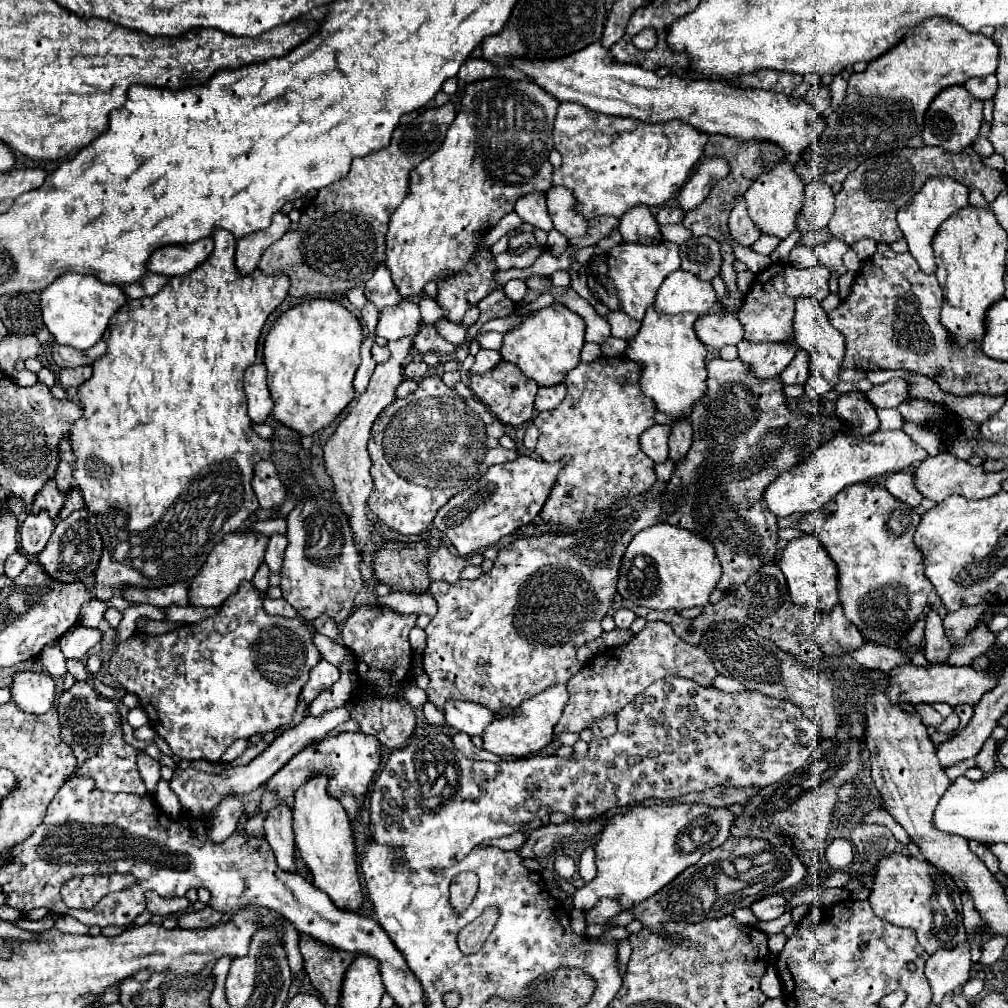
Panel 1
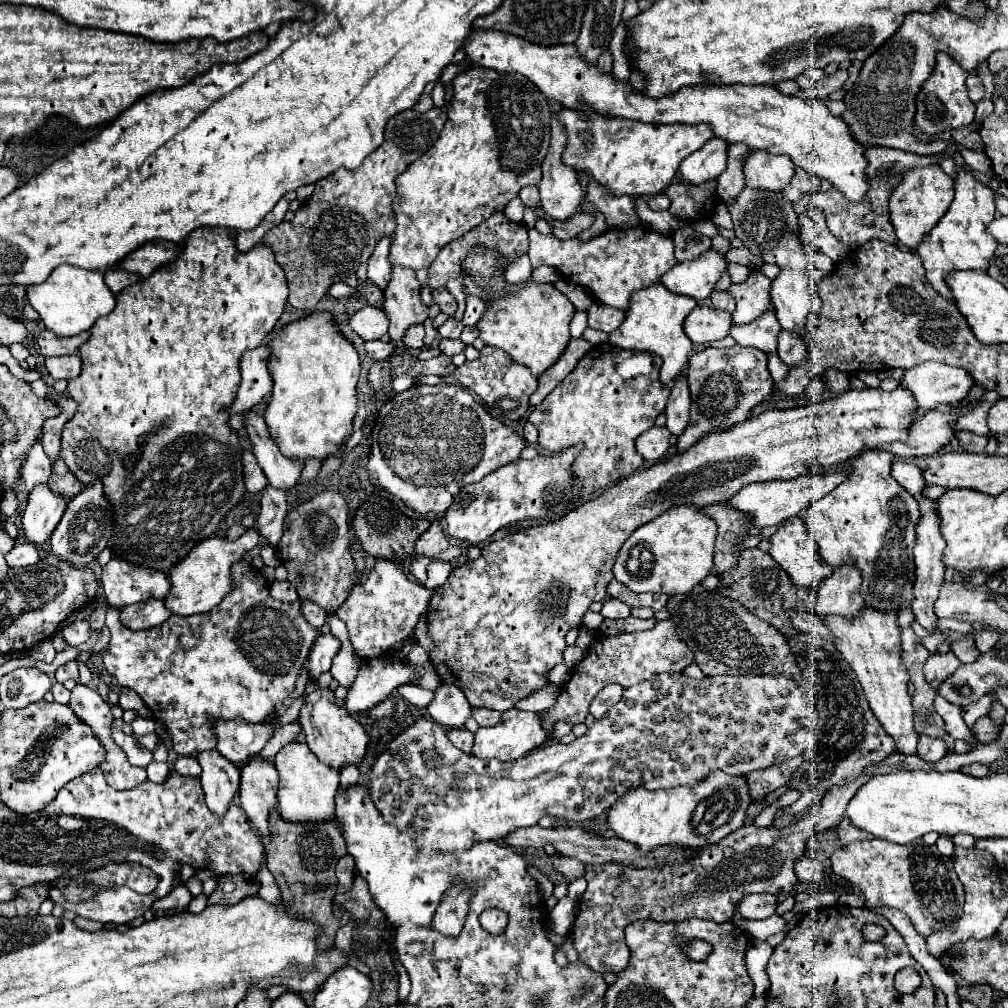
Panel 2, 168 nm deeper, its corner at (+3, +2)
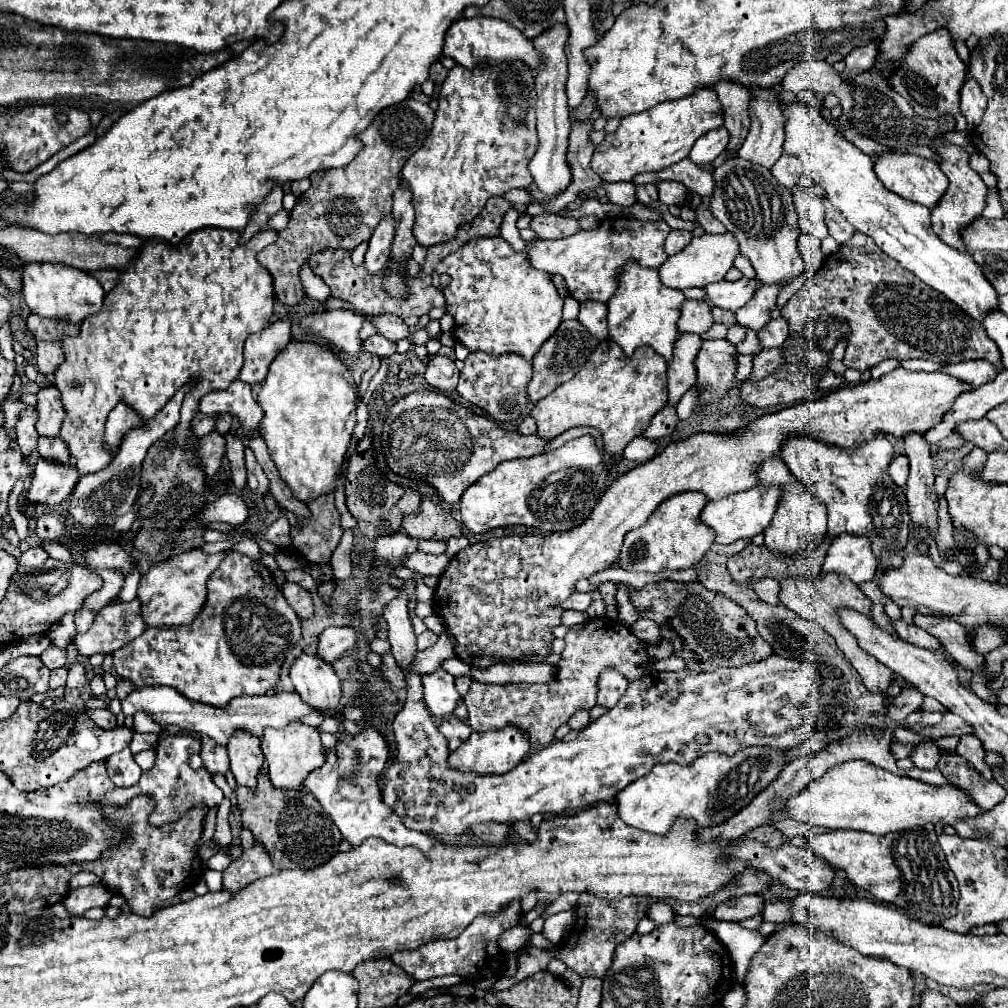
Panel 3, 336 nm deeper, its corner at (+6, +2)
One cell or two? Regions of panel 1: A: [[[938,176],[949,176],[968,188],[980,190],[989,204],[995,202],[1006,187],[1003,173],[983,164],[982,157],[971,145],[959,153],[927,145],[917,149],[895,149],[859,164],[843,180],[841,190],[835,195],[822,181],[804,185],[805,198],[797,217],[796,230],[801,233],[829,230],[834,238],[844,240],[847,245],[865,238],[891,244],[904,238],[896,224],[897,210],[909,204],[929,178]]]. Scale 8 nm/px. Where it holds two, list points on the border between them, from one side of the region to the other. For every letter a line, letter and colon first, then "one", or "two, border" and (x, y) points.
A: two, border (834, 195), (834, 207), (827, 219), (826, 229)

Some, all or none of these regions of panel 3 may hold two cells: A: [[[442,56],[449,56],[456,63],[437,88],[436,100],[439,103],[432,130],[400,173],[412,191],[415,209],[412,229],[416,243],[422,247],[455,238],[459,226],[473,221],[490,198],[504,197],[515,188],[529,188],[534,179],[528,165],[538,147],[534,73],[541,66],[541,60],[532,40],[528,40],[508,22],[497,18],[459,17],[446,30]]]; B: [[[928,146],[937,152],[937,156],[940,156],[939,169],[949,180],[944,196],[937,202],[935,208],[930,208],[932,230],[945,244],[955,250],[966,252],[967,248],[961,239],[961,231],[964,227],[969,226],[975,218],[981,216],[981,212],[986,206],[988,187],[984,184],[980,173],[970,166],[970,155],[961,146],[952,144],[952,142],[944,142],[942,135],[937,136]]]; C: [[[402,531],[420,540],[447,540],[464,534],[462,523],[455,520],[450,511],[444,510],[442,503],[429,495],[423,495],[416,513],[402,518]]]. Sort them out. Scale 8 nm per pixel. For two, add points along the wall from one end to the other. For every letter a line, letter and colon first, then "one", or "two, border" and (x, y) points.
A: two, border (456, 63), (471, 69), (479, 62), (495, 64), (504, 60), (518, 58), (534, 70)
B: one
C: one

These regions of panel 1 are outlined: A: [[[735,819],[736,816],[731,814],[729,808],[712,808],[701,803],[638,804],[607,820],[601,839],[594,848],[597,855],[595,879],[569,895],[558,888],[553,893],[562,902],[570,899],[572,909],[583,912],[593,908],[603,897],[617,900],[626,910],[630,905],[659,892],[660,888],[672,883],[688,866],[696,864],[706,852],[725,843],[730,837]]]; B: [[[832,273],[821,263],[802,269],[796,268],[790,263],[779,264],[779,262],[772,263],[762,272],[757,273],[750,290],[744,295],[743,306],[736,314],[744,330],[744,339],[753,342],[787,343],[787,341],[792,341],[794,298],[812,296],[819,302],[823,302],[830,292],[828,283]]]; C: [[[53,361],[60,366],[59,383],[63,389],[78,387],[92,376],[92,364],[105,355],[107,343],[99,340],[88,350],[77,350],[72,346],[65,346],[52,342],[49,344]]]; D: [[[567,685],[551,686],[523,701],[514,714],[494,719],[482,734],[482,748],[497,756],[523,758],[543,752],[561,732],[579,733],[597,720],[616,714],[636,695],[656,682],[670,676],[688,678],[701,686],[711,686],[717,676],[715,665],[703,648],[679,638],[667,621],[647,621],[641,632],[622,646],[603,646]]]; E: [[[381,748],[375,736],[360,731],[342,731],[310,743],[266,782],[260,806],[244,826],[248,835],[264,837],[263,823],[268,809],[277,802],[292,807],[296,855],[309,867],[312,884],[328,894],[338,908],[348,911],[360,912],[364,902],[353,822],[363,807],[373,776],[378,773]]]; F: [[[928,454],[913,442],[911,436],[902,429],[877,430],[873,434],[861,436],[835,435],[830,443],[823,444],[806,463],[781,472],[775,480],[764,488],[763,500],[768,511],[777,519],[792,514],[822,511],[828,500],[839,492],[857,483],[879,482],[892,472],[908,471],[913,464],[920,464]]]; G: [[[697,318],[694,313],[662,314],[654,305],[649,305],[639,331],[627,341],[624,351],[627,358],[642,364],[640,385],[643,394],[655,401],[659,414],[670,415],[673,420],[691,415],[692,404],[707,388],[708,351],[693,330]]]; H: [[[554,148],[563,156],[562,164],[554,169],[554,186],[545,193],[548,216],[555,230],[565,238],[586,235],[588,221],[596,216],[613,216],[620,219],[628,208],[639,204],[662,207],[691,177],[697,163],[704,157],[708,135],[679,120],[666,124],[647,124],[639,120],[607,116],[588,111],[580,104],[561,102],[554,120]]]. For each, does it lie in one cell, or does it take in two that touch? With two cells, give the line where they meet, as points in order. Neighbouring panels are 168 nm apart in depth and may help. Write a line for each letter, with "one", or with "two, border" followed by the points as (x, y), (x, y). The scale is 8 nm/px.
A: one
B: one
C: two, border (91, 365), (64, 367), (62, 369)
D: two, border (566, 685), (568, 698), (562, 707), (558, 721), (553, 727), (553, 731), (556, 734)
E: two, border (292, 807), (293, 791), (311, 775), (324, 773), (328, 777), (326, 789), (353, 821)
F: one
G: one
H: two, border (554, 185), (564, 185), (572, 191), (576, 199), (575, 208), (588, 220)

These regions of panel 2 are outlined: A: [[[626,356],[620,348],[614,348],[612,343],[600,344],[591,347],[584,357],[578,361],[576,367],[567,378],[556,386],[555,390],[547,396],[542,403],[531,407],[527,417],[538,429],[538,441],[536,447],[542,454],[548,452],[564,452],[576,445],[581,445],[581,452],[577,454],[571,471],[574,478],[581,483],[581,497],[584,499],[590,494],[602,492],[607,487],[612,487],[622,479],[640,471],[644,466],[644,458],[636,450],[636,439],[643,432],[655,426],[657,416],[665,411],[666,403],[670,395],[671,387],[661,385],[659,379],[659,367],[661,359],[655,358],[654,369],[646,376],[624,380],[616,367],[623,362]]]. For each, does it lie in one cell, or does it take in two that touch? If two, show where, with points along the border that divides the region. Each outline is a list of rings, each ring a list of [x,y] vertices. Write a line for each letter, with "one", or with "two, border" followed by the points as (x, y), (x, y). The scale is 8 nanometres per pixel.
A: one

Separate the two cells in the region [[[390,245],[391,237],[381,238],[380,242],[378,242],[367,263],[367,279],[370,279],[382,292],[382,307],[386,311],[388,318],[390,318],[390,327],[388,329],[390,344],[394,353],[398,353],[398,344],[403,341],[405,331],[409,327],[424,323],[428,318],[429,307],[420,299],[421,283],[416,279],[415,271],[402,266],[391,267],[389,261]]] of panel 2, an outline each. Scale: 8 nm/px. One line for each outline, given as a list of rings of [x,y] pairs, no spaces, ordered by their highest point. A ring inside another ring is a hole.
[[[391,237],[381,238],[367,263],[367,279],[370,279],[381,292],[385,290],[385,286],[388,286],[392,278],[392,267],[389,261],[390,245]]]
[[[393,266],[391,280],[382,292],[383,305],[390,327],[388,336],[394,353],[399,352],[398,344],[403,341],[409,327],[422,324],[428,318],[428,306],[420,299],[420,287],[415,271]]]

